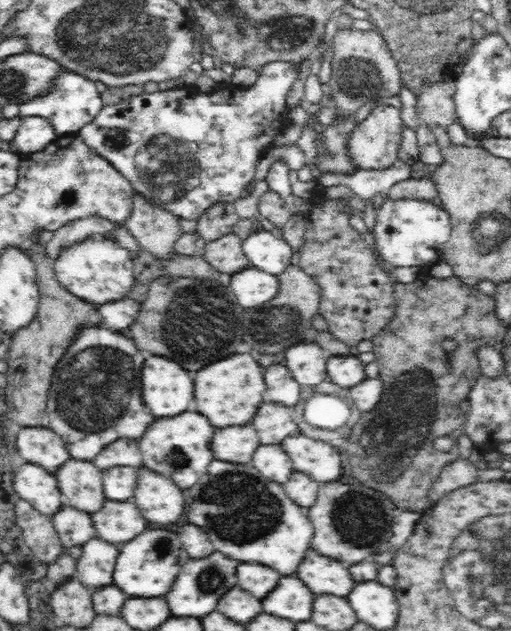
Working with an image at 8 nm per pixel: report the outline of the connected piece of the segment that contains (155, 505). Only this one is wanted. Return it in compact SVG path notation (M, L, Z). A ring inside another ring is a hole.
M141 468L136 506L152 524L174 524L186 510L184 490L170 478Z

